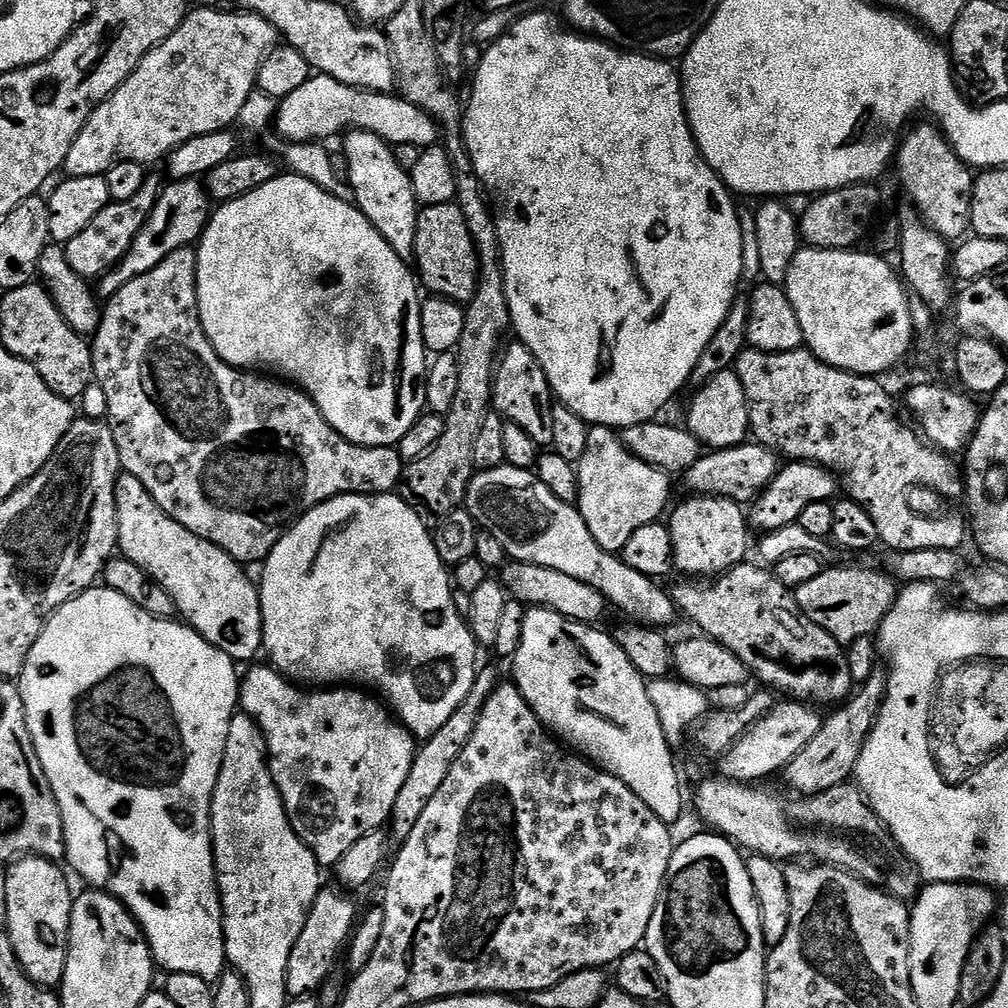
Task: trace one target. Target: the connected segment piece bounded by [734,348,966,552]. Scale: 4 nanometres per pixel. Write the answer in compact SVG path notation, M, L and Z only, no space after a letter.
M795 348L789 352L758 352L744 350L736 359L734 370L746 390L748 427L755 443L772 449L777 457L788 462L818 464L842 478L847 499L858 502L874 518L878 538L883 547L892 552L963 549L966 524L956 516L923 516L910 510L910 490L929 488L945 501L963 497L964 477L959 463L951 455L933 448L922 439L915 427L903 424L896 417L896 404L892 396L876 378L860 376L822 362L813 352Z

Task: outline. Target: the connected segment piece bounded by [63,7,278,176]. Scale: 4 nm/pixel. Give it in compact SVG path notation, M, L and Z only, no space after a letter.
M202 7L189 11L178 30L174 30L174 34L157 48L150 49L130 78L126 78L112 96L92 111L74 146L70 146L70 154L66 154L63 171L68 176L103 176L109 166L120 160L151 166L155 160L163 161L169 153L191 139L231 129L240 120L246 102L252 97L258 70L266 54L277 43L278 33L274 26L253 12Z

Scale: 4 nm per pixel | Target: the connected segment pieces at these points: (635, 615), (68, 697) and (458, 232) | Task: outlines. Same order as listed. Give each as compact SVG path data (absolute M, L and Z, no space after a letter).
M504 463L500 468L476 472L468 484L464 499L468 513L483 531L494 534L502 542L505 553L512 560L530 562L536 566L550 566L561 574L570 574L586 586L594 586L609 605L625 612L629 621L663 629L678 617L678 609L671 595L664 592L663 583L646 574L638 574L615 552L602 550L594 542L594 534L586 526L576 504L554 498L546 486L540 484L535 471L518 470Z
M93 586L73 600L66 601L58 611L47 617L42 634L38 642L34 642L26 658L26 666L18 677L26 726L62 814L67 867L72 867L88 883L85 885L109 892L114 899L121 900L128 907L128 913L136 919L144 939L148 941L153 961L159 967L161 964L165 973L198 974L209 982L215 981L226 968L224 911L216 881L216 855L212 853L212 799L218 774L222 770L226 734L230 734L230 722L237 715L240 703L241 680L235 674L235 664L236 661L187 624L175 619L159 620L156 616L146 614L146 610L134 606L130 598L103 586Z
M456 203L421 207L417 211L414 268L425 293L465 306L474 298L480 277L480 263L476 257L476 247L470 238L470 230L466 230L466 218Z

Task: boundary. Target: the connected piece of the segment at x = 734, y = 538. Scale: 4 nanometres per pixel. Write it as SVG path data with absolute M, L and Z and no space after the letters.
M696 494L688 499L692 500L684 500L671 509L672 520L667 521L674 542L675 571L685 572L688 578L715 578L735 564L745 563L750 533L745 509L735 500L721 496Z

